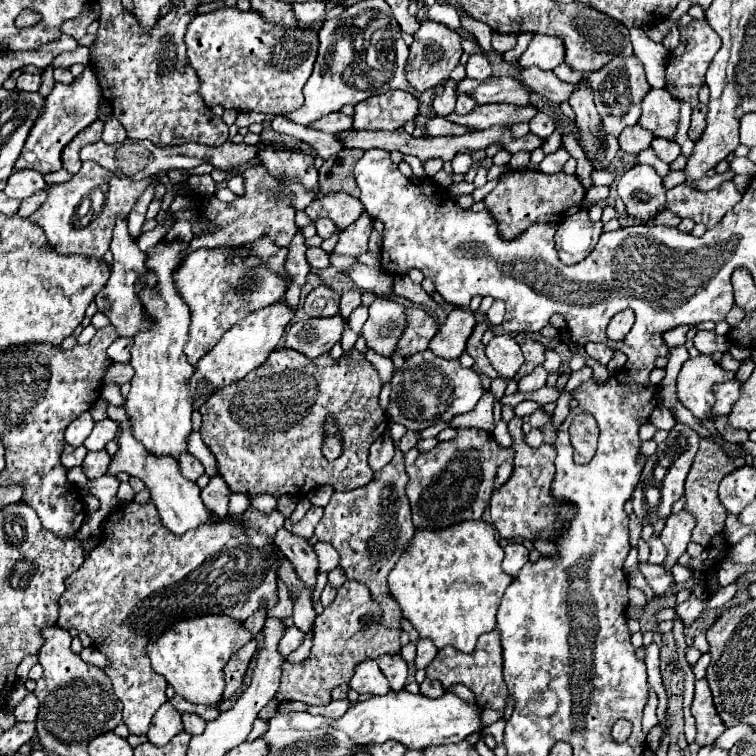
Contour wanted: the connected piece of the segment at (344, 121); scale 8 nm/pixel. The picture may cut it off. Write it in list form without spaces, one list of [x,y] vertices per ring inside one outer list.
[[[336,112],[336,114],[324,116],[320,122],[314,122],[310,126],[316,128],[316,130],[322,130],[322,132],[328,132],[328,134],[346,132],[346,130],[352,128],[352,116],[344,116],[342,112]]]

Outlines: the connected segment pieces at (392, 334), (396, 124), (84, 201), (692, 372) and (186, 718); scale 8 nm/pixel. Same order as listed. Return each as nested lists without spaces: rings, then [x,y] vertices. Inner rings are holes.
[[[376,298],[370,304],[370,316],[360,330],[366,346],[376,354],[390,358],[400,340],[400,332],[404,332],[404,306],[394,300]]]
[[[388,90],[356,104],[356,130],[398,130],[418,114],[418,100],[406,90]]]
[[[82,162],[80,172],[76,172],[68,182],[56,184],[48,188],[46,202],[28,218],[38,224],[46,236],[48,244],[60,254],[84,254],[102,258],[110,248],[110,238],[114,230],[116,216],[126,218],[138,196],[146,190],[150,182],[158,182],[156,178],[148,180],[128,180],[120,178],[96,162]]]
[[[696,356],[690,358],[682,364],[682,370],[678,374],[676,390],[678,390],[678,400],[682,406],[686,406],[698,420],[710,418],[708,412],[712,404],[716,402],[712,394],[712,386],[716,382],[730,380],[734,372],[722,370],[710,356]]]
[[[184,712],[182,714],[182,724],[184,724],[184,730],[188,732],[188,734],[202,734],[204,732],[204,728],[206,728],[206,720],[202,718],[202,716],[198,716],[198,714],[188,714],[188,712]]]

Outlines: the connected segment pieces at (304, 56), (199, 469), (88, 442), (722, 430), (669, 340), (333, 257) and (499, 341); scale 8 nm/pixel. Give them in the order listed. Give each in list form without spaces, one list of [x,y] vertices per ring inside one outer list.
[[[220,8],[208,14],[198,14],[184,38],[188,46],[190,66],[200,78],[200,96],[208,106],[222,106],[224,110],[254,110],[262,114],[286,114],[294,112],[304,104],[302,88],[312,74],[314,60],[318,56],[318,32],[308,28],[280,28],[278,24],[266,22],[258,12],[240,12],[234,8]]]
[[[188,452],[184,456],[180,456],[178,464],[180,464],[180,472],[182,472],[182,476],[186,480],[192,480],[194,482],[194,480],[198,480],[204,474],[202,462],[198,458],[194,458],[192,454],[188,454]]]
[[[106,418],[102,422],[96,422],[92,434],[84,440],[84,446],[88,450],[104,450],[106,444],[116,438],[116,430],[118,430],[118,426],[110,418]]]
[[[720,416],[720,418],[716,418],[714,424],[716,424],[718,434],[720,434],[724,440],[728,440],[728,442],[738,442],[738,444],[742,444],[742,442],[748,440],[748,432],[746,432],[746,430],[732,428],[732,426],[728,424],[728,416]]]
[[[678,326],[665,332],[662,336],[668,348],[682,346],[686,342],[686,333],[692,326]]]
[[[334,252],[330,254],[331,265],[336,267],[338,271],[344,271],[351,268],[358,262],[354,257],[347,255],[337,255]]]
[[[510,334],[494,336],[490,340],[490,344],[486,346],[486,356],[488,356],[490,364],[494,366],[494,370],[502,378],[508,378],[508,380],[512,380],[516,376],[516,372],[520,370],[520,366],[524,362],[520,346],[514,340],[514,336],[510,336]]]

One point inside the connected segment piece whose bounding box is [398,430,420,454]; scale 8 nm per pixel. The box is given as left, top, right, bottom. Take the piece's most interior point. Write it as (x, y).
(410, 439)

